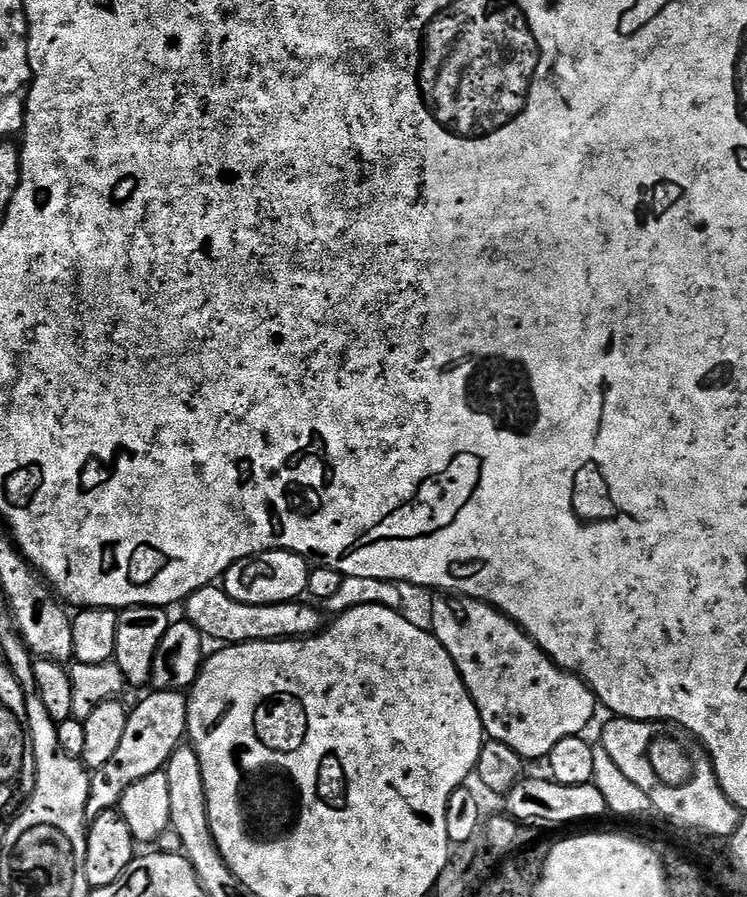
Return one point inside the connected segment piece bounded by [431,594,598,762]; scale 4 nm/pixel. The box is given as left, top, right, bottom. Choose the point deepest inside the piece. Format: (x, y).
(527, 702)

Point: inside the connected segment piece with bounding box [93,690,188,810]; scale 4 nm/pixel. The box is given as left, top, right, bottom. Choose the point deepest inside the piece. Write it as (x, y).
(158, 725)

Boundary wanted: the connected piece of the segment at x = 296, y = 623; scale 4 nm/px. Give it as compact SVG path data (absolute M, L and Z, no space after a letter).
M209 586L188 596L186 619L194 626L198 626L198 630L209 641L221 640L219 643L224 646L263 640L295 640L317 635L326 627L325 613L311 603L308 603L309 605L304 603L254 606L230 598L230 594L226 594L223 587Z

